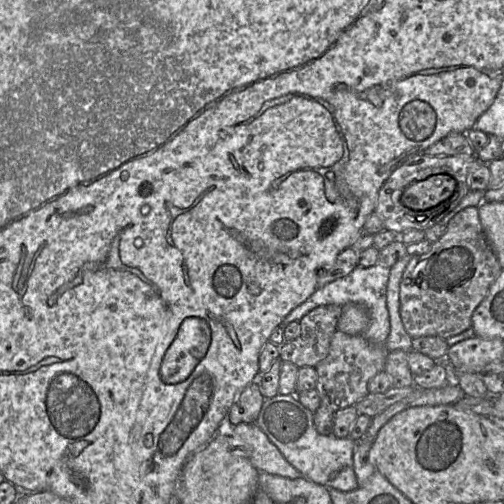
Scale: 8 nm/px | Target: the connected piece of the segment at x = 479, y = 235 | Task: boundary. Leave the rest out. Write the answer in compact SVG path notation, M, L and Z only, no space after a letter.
M468 206L447 224L445 233L423 254L412 255L400 282L400 315L412 337L448 339L467 330L472 314L503 268L489 245L480 222L478 206Z

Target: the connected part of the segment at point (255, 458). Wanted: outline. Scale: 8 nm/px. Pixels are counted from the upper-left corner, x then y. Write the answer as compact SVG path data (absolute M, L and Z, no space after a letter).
M240 423L232 426L228 431L230 438L238 438L247 445L249 455L246 458L259 472L290 479L303 477L301 472L285 459L256 423Z

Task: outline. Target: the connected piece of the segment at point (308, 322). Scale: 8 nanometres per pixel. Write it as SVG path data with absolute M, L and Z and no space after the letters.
M319 306L307 313L300 321L300 335L292 341L284 342L279 346L279 359L283 362L292 362L297 367L315 367L326 358L329 352L333 335L338 330L337 325L342 313L342 306Z

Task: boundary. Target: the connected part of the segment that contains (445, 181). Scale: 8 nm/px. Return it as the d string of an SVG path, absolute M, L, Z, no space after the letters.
M435 174L410 183L401 195L401 203L411 210L425 210L449 199L457 187L450 174Z

